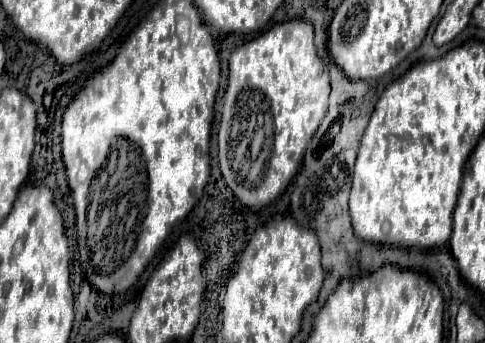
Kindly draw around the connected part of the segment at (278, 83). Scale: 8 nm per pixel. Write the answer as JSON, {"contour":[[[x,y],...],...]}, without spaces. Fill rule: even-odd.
{"contour":[[[301,18],[275,24],[257,38],[241,44],[229,56],[229,82],[223,96],[223,114],[219,124],[219,166],[225,184],[247,208],[263,208],[273,202],[295,176],[303,152],[327,114],[331,94],[329,70],[317,54],[313,24]],[[243,88],[255,88],[271,100],[271,116],[275,116],[275,132],[271,132],[271,156],[263,160],[259,172],[243,168],[243,160],[231,156],[231,120],[235,120],[235,100]]]}

